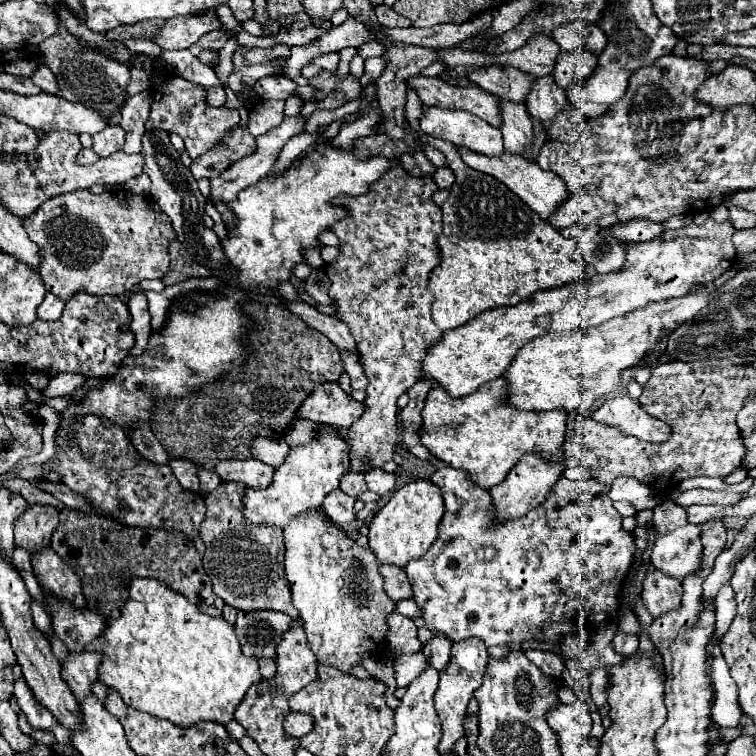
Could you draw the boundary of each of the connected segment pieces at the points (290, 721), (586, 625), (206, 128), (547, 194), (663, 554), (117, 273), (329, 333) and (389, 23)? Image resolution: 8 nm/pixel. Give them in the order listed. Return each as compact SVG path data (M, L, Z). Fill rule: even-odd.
M288 713L284 719L284 731L290 737L304 737L312 731L312 717L308 717L308 713Z
M442 467L432 477L442 491L446 513L438 525L438 539L428 553L406 565L408 581L414 589L428 627L440 631L450 641L480 637L488 647L504 643L556 643L566 635L590 635L600 625L618 615L622 599L622 579L626 579L636 553L634 535L622 529L622 515L608 497L610 487L590 481L560 479L550 497L524 517L504 523L494 521L492 497L488 489L472 485L462 469Z
M170 77L168 83L162 89L156 89L152 93L152 109L150 109L150 119L146 123L146 129L164 129L168 133L178 133L186 141L188 155L192 159L212 151L214 147L220 145L222 137L226 135L228 129L234 129L240 123L240 115L236 109L226 109L226 107L210 107L204 103L204 89L200 85L186 81L182 77Z
M458 147L460 149L460 155L462 155L462 161L476 169L476 171L482 171L482 173L488 173L492 177L496 177L498 181L502 181L510 191L514 191L534 213L540 215L542 221L548 221L548 217L558 209L560 203L564 203L564 199L570 195L564 181L556 175L556 173L550 173L550 171L542 171L540 165L520 157L520 155L510 155L510 153L504 153L502 157L484 157L480 153L474 153L474 151L468 151L464 147Z
M686 525L668 535L660 535L650 553L650 565L678 581L684 581L684 577L698 573L704 567L700 527Z
M86 189L76 193L64 193L44 201L32 217L24 219L28 237L42 249L40 275L46 291L54 293L62 301L70 301L72 295L84 291L92 295L122 295L134 289L142 279L162 279L168 271L168 243L176 237L170 219L164 215L150 195L134 195L118 189L94 195Z
M286 303L288 309L296 315L300 315L308 325L312 325L316 331L324 333L338 349L342 351L350 351L350 353L358 353L356 349L356 341L352 339L352 333L348 329L348 325L344 325L338 317L332 315L324 315L318 309L310 307L308 303Z
M386 5L376 7L376 17L378 17L380 25L384 25L384 27L410 27L412 25L406 17L398 15L392 7L386 7Z

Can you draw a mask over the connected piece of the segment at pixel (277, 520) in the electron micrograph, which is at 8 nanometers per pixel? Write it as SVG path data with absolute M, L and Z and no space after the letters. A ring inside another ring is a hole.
M322 429L318 441L310 445L292 447L286 461L276 469L270 487L264 491L248 489L244 495L244 517L252 523L274 525L286 529L290 521L300 517L306 509L322 509L324 497L340 487L340 477L346 475L350 469L350 455L348 445L342 435L334 433L332 429Z

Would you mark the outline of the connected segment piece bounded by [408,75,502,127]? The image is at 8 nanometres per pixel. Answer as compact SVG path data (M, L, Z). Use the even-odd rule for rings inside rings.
M410 77L408 83L418 91L424 107L460 109L478 115L492 127L502 125L500 101L480 87L454 87L438 77Z

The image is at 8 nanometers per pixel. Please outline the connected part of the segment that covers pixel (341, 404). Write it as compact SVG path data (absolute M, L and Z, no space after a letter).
M324 383L316 387L316 393L308 397L300 407L300 419L312 419L318 423L338 425L340 429L348 429L362 413L364 403L348 397L338 383Z

